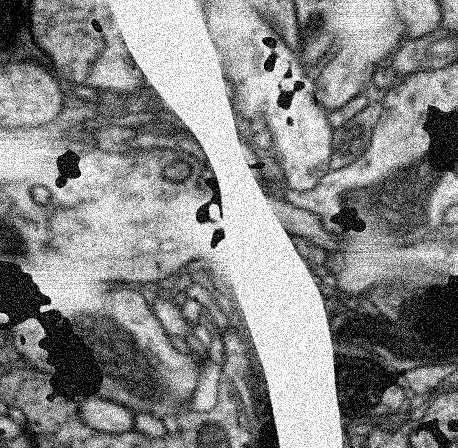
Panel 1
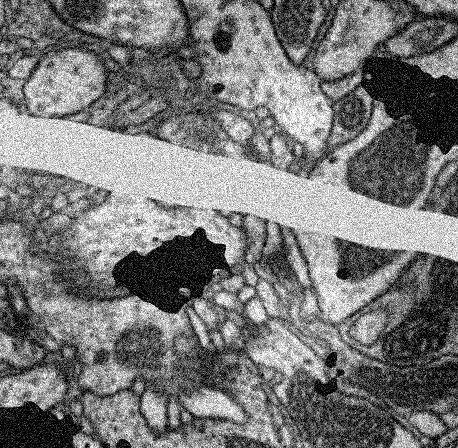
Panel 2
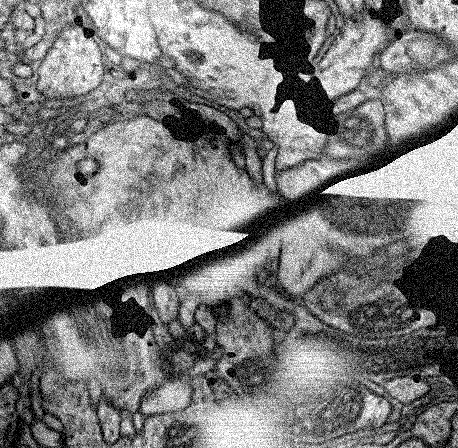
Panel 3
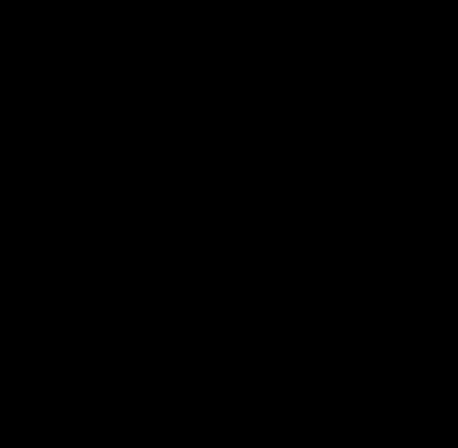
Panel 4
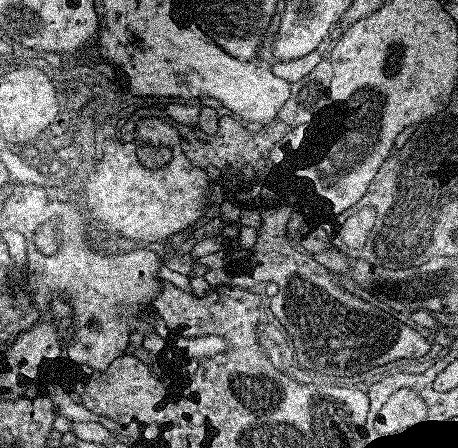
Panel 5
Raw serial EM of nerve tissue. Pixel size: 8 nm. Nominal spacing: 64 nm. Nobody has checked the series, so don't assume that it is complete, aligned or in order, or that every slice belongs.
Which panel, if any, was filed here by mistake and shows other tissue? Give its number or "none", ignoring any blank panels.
none

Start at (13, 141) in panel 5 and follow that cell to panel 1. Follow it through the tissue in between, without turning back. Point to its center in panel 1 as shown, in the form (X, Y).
(23, 98)

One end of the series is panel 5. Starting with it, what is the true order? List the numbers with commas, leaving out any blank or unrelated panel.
5, 2, 3, 1

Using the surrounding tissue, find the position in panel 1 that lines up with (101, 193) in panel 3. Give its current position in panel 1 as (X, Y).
(53, 220)

